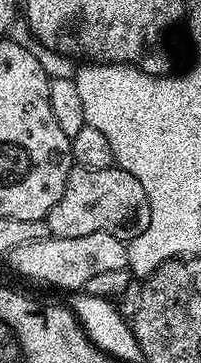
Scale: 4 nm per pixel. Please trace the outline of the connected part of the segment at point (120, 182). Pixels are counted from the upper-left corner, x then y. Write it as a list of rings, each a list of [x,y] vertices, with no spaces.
[[[112,167],[101,171],[72,168],[61,199],[46,213],[47,232],[52,237],[77,239],[90,233],[114,233],[130,239],[149,227],[149,199],[145,187],[129,171]]]

